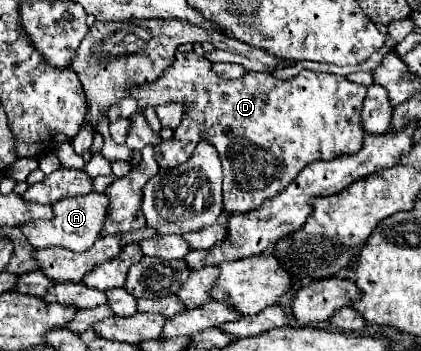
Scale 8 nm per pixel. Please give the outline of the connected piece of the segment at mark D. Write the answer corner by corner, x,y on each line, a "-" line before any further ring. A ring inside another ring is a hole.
178,52
174,64
162,74
160,80
146,86
138,86
136,90
132,90
130,96
136,98
140,106
158,106
168,102
184,104
186,112
180,126
174,130
174,138
156,146
154,158
160,170
166,170
184,164
192,156
200,140
214,144
224,166
224,212
230,214
256,210
266,198
272,198
282,192
310,162
332,160
340,154
356,154
364,144
360,110
366,96
366,88
334,74
302,70
290,80
278,80
272,74
246,72
242,78
224,80
212,72
210,62
206,58
198,58
196,52

